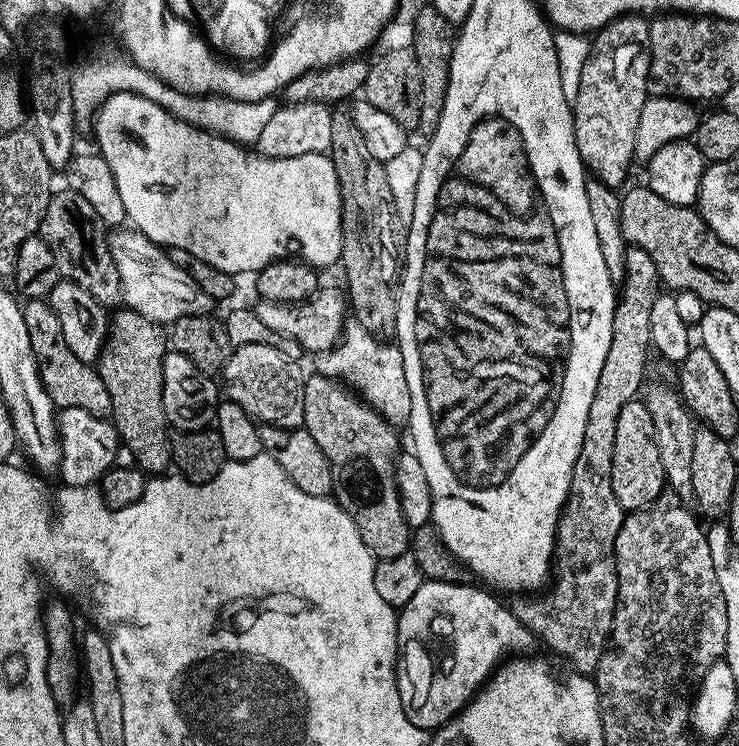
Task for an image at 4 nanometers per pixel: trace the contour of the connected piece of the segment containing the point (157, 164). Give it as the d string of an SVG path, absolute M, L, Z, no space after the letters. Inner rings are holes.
M116 92L107 96L94 113L96 120L96 144L99 155L108 163L110 174L114 174L114 182L118 186L118 198L122 198L122 206L127 223L141 232L147 240L153 240L165 250L177 248L194 254L194 258L202 258L202 262L210 262L218 270L226 270L233 274L249 272L255 274L275 260L299 258L303 263L317 270L328 268L340 260L340 249L344 246L342 238L342 198L338 186L338 174L334 174L334 162L331 155L323 152L298 154L298 158L270 158L262 156L255 150L249 150L243 144L235 144L221 136L210 134L201 128L182 122L174 114L170 114L162 106L150 102L150 98L142 98L137 92Z

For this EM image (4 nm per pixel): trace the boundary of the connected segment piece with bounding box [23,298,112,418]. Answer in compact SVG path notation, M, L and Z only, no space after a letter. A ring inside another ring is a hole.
M47 299L28 300L23 305L23 309L26 326L30 330L30 346L34 350L34 358L38 362L42 386L46 390L46 394L50 394L57 409L77 408L86 410L86 414L111 417L110 390L106 390L99 371L93 365L82 362L82 358L77 358L70 351L70 346L66 346L62 326L58 323L58 314L54 314Z

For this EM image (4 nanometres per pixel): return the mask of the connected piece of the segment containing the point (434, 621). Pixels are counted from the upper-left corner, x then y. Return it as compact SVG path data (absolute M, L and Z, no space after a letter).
M425 580L418 586L418 594L414 594L414 598L410 598L410 602L399 609L396 622L396 681L404 713L406 718L410 718L410 722L414 722L414 726L425 730L443 728L475 698L509 653L528 654L533 651L532 631L522 622L518 622L511 607L495 600L500 598L491 591L476 587L480 586Z

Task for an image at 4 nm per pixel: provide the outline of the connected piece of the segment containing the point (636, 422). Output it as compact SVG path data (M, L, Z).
M643 399L626 402L618 414L618 427L614 433L614 462L610 470L610 482L614 486L614 498L625 513L646 508L665 491L666 481L662 461L655 442L655 426Z

